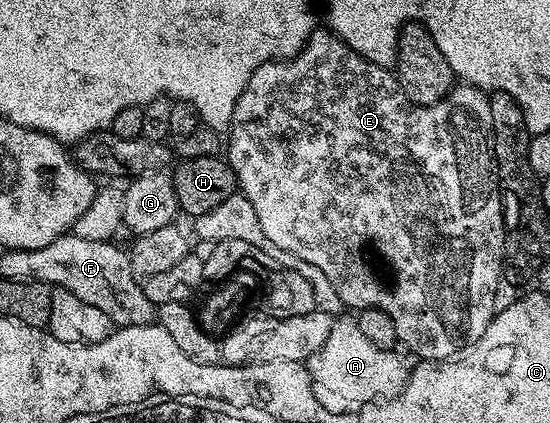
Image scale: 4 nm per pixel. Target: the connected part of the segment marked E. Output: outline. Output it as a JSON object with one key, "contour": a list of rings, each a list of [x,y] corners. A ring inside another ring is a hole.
{"contour":[[[319,28],[310,35],[310,39],[306,42],[306,47],[295,58],[271,60],[264,63],[260,68],[256,68],[256,72],[252,72],[252,80],[248,80],[248,84],[244,88],[240,100],[236,100],[236,108],[232,112],[230,128],[224,138],[224,158],[225,161],[230,163],[232,172],[236,176],[238,190],[248,200],[248,204],[252,204],[252,208],[256,208],[256,220],[260,220],[260,228],[264,228],[264,236],[268,236],[268,240],[272,240],[272,244],[278,245],[279,248],[284,248],[284,252],[292,252],[292,256],[300,256],[300,260],[308,260],[308,264],[313,264],[314,267],[320,268],[320,272],[324,272],[324,276],[328,276],[328,280],[332,280],[332,288],[336,288],[343,307],[350,308],[350,306],[354,306],[353,309],[355,311],[380,308],[384,312],[388,312],[388,316],[392,316],[392,324],[396,324],[399,343],[403,347],[406,345],[418,357],[418,360],[450,360],[455,356],[461,355],[463,351],[475,345],[481,338],[485,338],[488,324],[494,321],[496,313],[494,293],[498,290],[498,282],[501,283],[503,281],[502,259],[506,249],[508,226],[502,223],[502,198],[504,199],[504,194],[500,189],[498,169],[494,163],[492,108],[490,107],[489,97],[483,91],[477,90],[475,86],[458,84],[436,104],[431,106],[415,106],[414,103],[408,100],[408,96],[403,92],[402,87],[399,86],[393,69],[376,64],[363,54],[357,54],[347,42],[337,38],[333,32],[325,28]]]}

